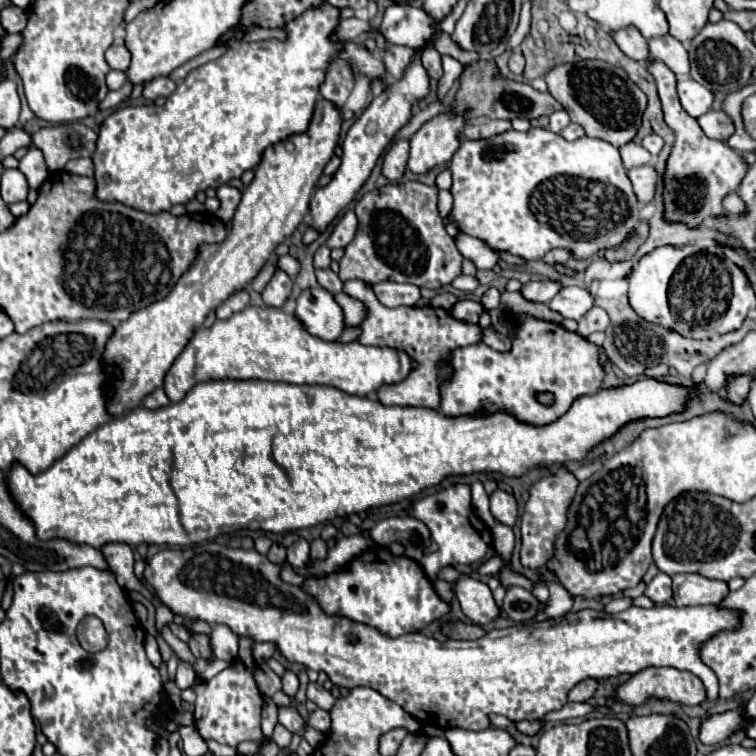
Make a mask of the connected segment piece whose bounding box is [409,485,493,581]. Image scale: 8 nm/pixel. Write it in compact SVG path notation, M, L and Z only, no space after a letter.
M455 485L455 487L449 487L445 491L435 493L435 495L423 497L423 499L419 499L417 503L413 503L409 507L409 513L413 517L421 519L429 527L431 537L435 539L435 543L439 547L437 553L425 555L421 559L421 567L425 569L427 577L433 579L433 581L439 579L439 571L443 567L471 565L471 563L481 561L487 555L487 551L491 549L491 545L493 545L491 531L487 529L487 525L477 515L473 515L471 491L469 491L467 485Z

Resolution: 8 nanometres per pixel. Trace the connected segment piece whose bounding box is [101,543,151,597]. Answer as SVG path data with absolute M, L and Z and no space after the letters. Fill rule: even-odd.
M107 543L101 547L101 553L105 555L111 571L117 577L117 583L125 591L139 591L145 597L151 597L147 589L139 583L139 579L133 575L133 551L127 543Z

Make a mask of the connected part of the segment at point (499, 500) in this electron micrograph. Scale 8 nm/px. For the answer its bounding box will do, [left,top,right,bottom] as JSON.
[491,491,517,527]

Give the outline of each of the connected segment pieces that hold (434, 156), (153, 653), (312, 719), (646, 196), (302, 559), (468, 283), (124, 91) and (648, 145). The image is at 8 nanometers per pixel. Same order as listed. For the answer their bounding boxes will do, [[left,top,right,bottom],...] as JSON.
[[407,115,465,175],[145,635,161,667],[309,709,331,733],[627,165,655,203],[287,539,310,567],[451,274,478,292],[98,81,133,110],[641,135,663,155]]

